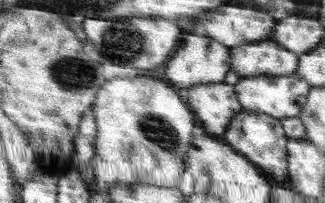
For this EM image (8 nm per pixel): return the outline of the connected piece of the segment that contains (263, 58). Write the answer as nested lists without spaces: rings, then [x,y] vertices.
[[[269,39],[269,41],[252,43],[253,45],[247,44],[232,48],[233,73],[241,73],[247,78],[253,77],[253,75],[293,75],[293,73],[299,73],[300,55],[287,49],[281,42]]]

